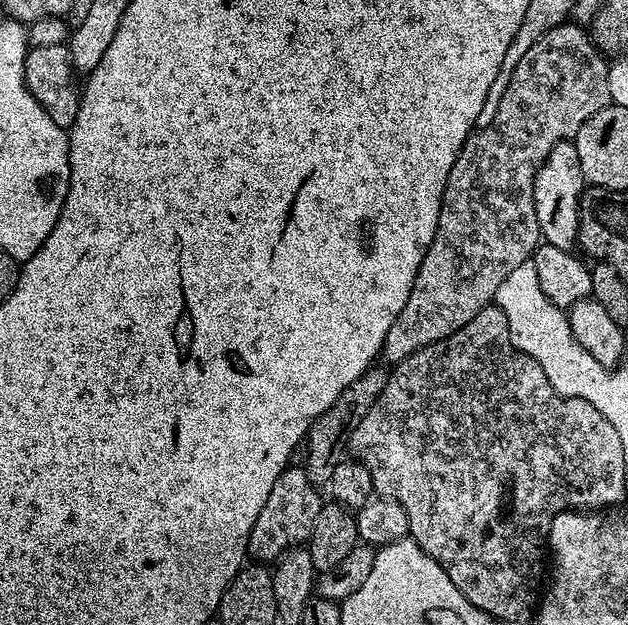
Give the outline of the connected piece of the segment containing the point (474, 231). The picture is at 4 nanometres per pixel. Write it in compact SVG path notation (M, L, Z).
M571 21L552 27L528 47L512 75L505 78L506 90L497 98L498 110L492 123L475 128L458 152L444 187L436 235L416 271L408 303L404 303L400 315L396 315L396 323L388 327L381 360L390 361L391 366L399 365L417 349L428 347L472 323L478 312L497 298L500 283L504 283L516 267L533 258L540 244L534 176L556 143L573 139L593 113L611 104L609 70L607 58L591 41L589 32Z

